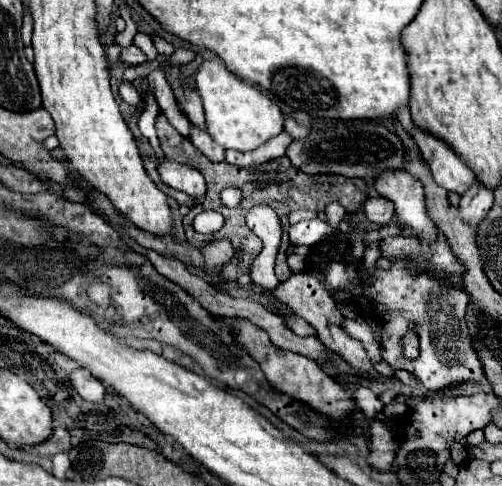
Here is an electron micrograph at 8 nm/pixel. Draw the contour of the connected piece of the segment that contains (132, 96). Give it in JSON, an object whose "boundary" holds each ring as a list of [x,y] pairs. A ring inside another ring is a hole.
{"boundary":[[[122,82],[120,84],[120,98],[126,102],[126,104],[130,104],[130,106],[138,106],[140,102],[142,102],[142,96],[132,88],[132,84],[128,84],[128,82]]]}

